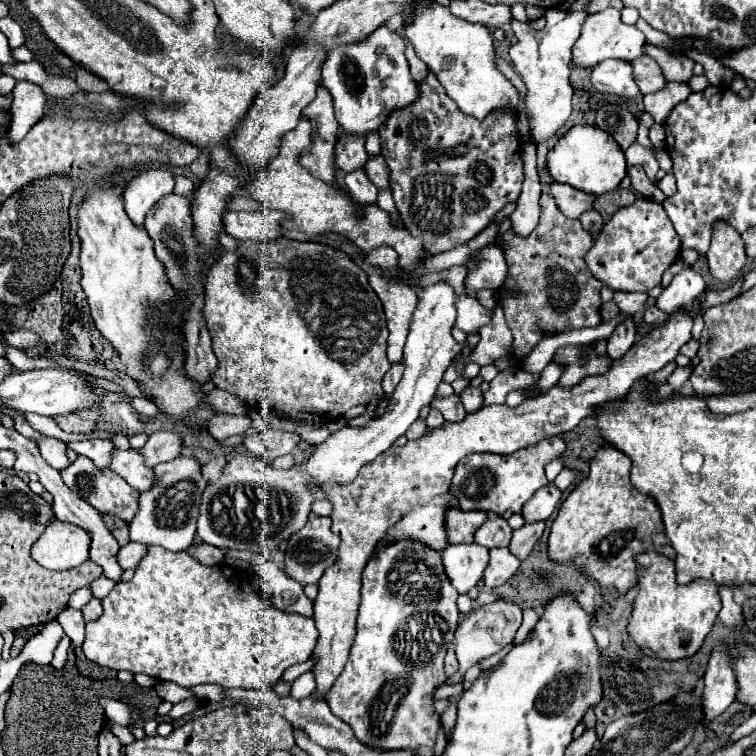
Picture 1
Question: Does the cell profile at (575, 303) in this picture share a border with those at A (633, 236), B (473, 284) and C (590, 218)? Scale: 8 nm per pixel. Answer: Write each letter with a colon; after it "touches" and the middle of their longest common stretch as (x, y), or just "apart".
A: touches (588, 267)
B: touches (507, 267)
C: touches (584, 229)

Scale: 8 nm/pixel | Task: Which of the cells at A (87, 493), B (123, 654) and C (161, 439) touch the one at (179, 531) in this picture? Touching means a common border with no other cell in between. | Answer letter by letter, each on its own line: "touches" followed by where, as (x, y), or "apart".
A: touches (137, 510)
B: touches (166, 549)
C: touches (167, 460)

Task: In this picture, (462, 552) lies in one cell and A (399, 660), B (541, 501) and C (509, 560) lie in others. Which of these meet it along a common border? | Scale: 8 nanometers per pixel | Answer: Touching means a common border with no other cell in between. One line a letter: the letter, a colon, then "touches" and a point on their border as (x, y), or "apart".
A: touches (447, 576)
B: apart
C: touches (485, 568)

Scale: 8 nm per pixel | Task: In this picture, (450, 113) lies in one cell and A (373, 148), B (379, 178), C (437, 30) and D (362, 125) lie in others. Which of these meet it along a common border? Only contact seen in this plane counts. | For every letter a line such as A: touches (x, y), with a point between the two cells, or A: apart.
A: touches (380, 142)
B: touches (388, 168)
C: touches (458, 105)
D: touches (401, 108)

